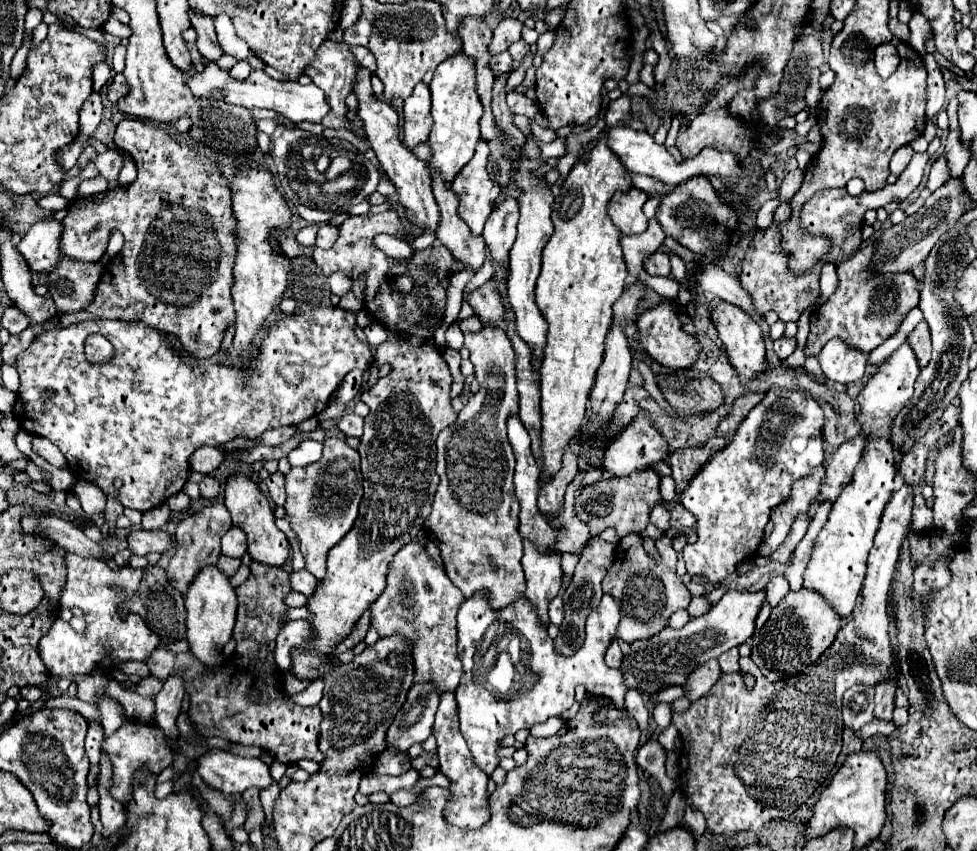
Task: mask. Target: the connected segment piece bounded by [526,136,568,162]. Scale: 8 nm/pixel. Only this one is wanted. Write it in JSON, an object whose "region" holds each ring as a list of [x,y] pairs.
{"region":[[[526,136],[526,140],[528,138],[532,138],[536,144],[538,144],[538,148],[540,148],[540,160],[542,162],[546,162],[548,158],[562,158],[562,156],[566,156],[566,138],[556,138],[556,140],[552,140],[550,144],[544,144],[544,142],[540,142],[536,136]]]}

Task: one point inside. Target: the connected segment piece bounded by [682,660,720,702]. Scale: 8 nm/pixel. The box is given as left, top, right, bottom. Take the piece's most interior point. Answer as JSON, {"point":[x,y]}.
{"point":[705,676]}

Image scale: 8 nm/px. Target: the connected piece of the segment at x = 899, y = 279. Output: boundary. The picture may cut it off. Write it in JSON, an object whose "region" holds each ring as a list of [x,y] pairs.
{"region":[[[866,246],[836,266],[838,288],[826,304],[810,316],[810,336],[804,348],[806,356],[818,356],[830,338],[840,338],[848,346],[870,354],[876,346],[890,338],[904,316],[918,306],[918,282],[912,274],[888,274],[888,278],[868,278],[868,282],[864,282],[862,268],[870,256],[872,246]]]}

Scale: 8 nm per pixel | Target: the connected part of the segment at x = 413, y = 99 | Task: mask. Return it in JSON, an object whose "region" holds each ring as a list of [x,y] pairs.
{"region":[[[416,84],[414,92],[404,100],[404,138],[402,144],[412,150],[414,146],[422,144],[432,128],[430,116],[430,102],[428,102],[428,86]]]}

